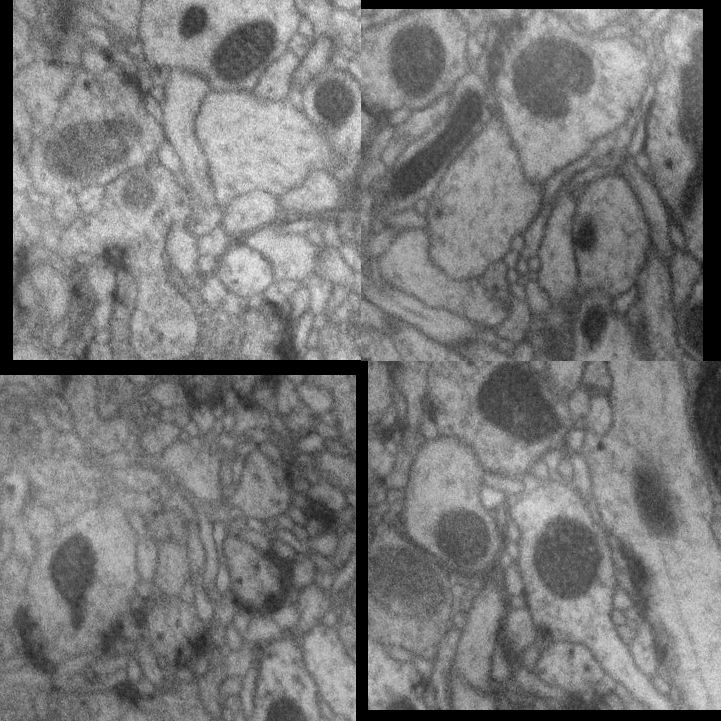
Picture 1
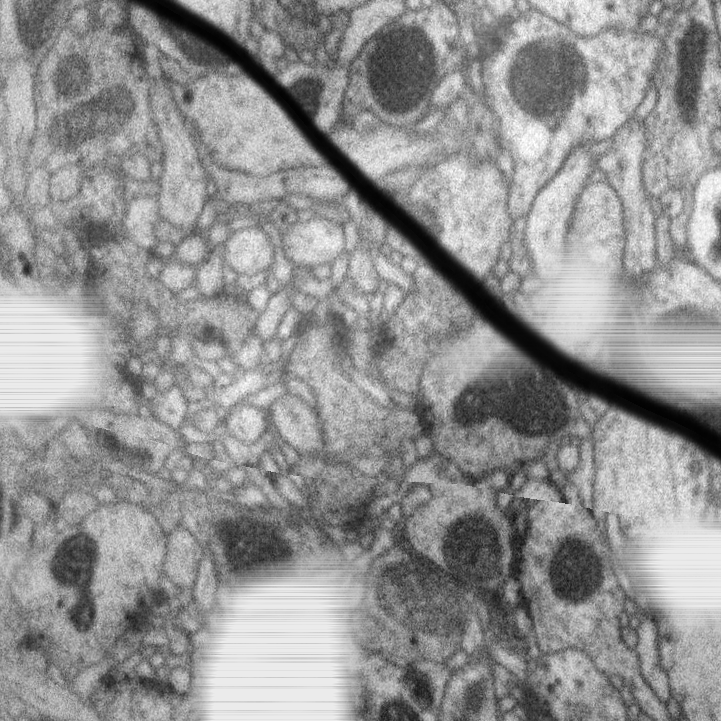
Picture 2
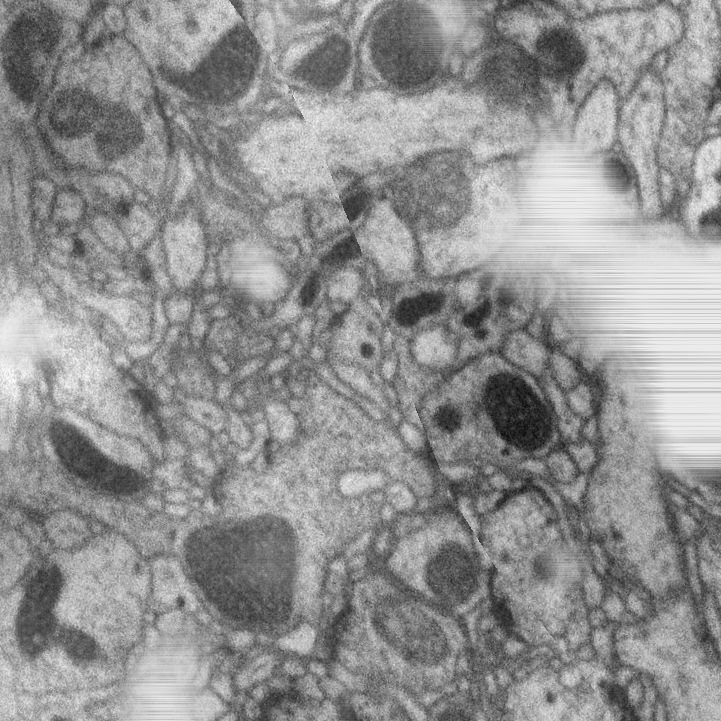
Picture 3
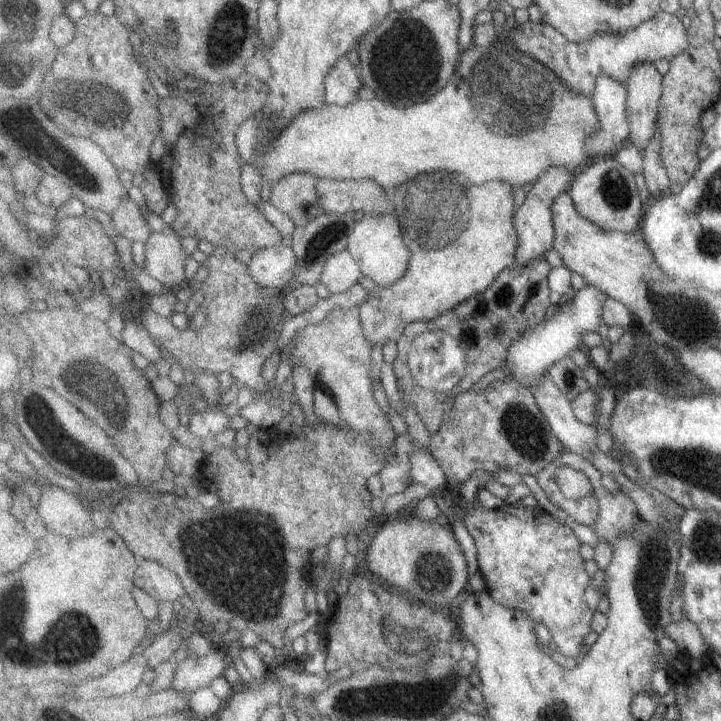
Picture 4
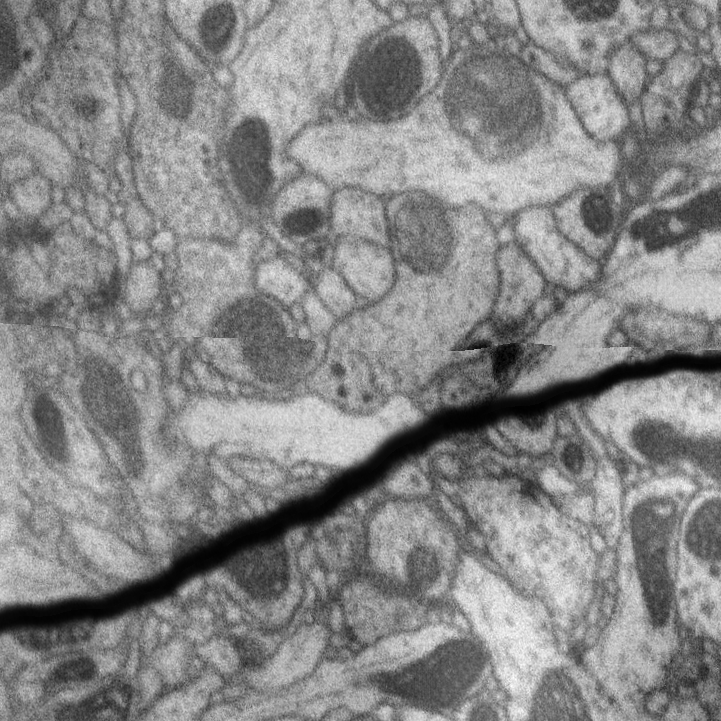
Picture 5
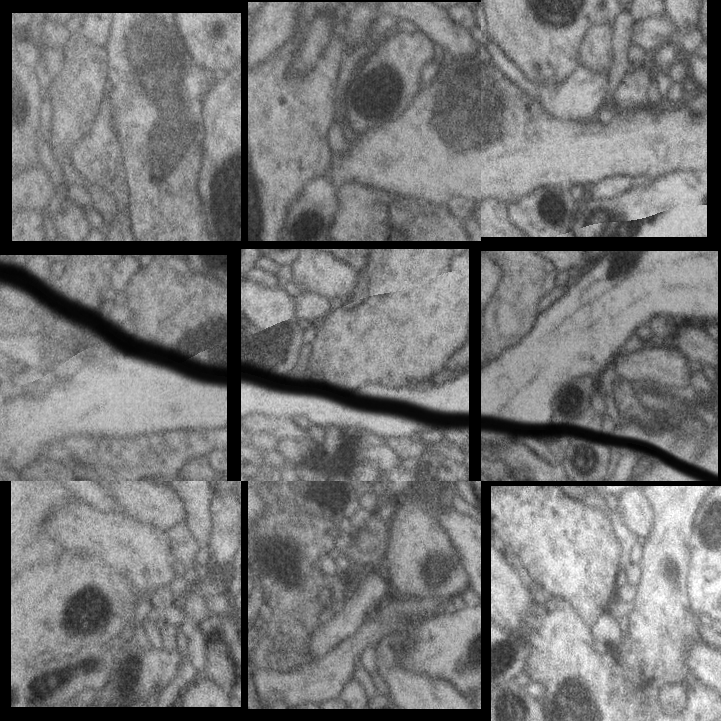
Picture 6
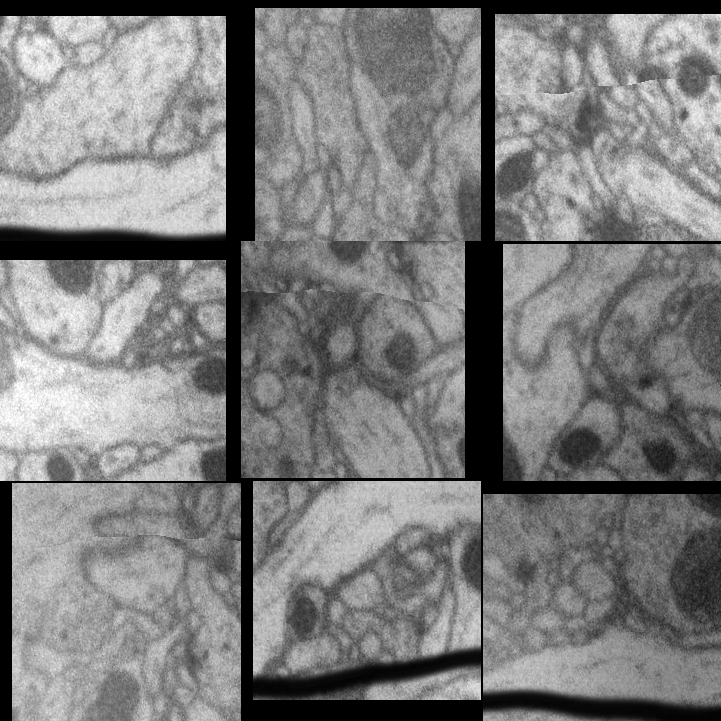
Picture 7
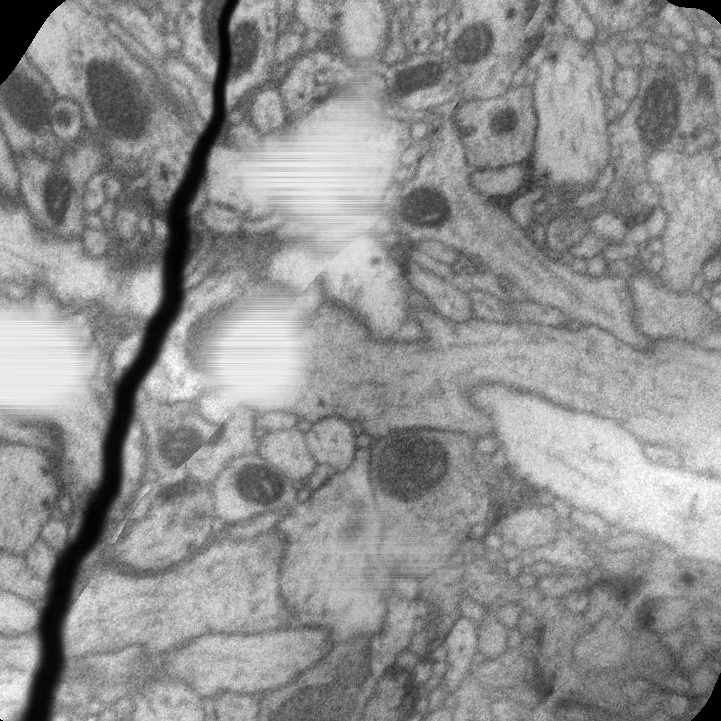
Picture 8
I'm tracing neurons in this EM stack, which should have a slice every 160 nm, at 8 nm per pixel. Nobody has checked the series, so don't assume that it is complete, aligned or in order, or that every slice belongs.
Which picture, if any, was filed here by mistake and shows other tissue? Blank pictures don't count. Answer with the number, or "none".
none

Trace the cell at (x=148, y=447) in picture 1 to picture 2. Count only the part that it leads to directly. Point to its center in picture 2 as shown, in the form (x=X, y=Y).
(x=172, y=407)

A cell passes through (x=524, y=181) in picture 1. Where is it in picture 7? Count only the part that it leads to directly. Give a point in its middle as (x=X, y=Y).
(x=117, y=107)

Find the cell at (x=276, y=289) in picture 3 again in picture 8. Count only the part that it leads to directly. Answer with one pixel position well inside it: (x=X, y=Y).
(x=331, y=440)

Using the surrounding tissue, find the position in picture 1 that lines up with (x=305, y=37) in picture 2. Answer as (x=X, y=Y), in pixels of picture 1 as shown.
(x=340, y=25)

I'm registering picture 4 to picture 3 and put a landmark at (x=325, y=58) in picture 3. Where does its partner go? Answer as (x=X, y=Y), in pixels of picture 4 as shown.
(x=332, y=72)

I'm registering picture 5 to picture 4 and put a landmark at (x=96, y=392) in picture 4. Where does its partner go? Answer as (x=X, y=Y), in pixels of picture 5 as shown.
(x=118, y=413)

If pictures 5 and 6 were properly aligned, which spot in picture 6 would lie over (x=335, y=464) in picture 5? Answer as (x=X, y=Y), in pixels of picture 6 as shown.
(x=321, y=407)

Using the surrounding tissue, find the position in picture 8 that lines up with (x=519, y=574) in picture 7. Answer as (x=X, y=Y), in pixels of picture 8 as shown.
(x=562, y=585)

